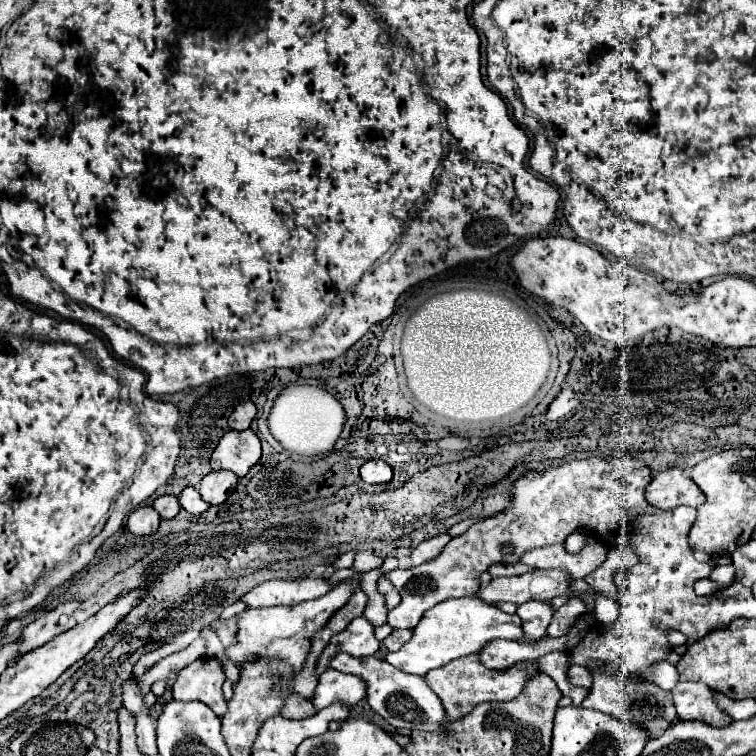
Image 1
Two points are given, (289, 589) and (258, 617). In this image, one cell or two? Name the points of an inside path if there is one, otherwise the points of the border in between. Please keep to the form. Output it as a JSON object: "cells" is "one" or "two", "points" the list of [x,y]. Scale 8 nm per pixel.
{"cells":"two","points":[[246,609],[266,608],[273,607],[274,605],[293,607],[309,600],[316,600],[329,592]]}

